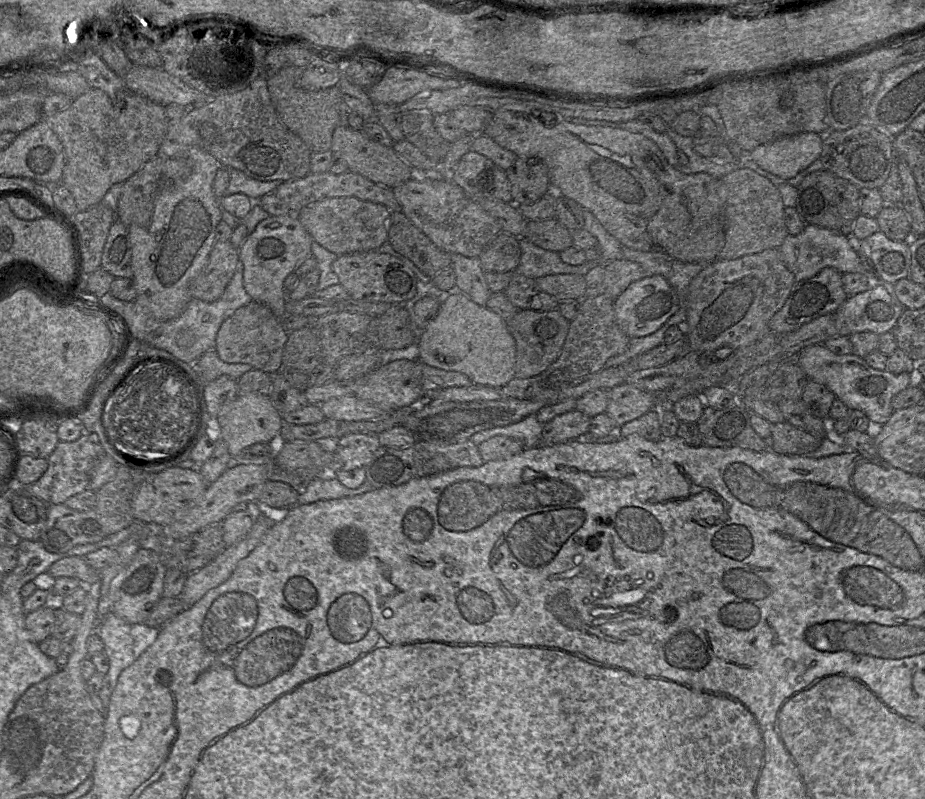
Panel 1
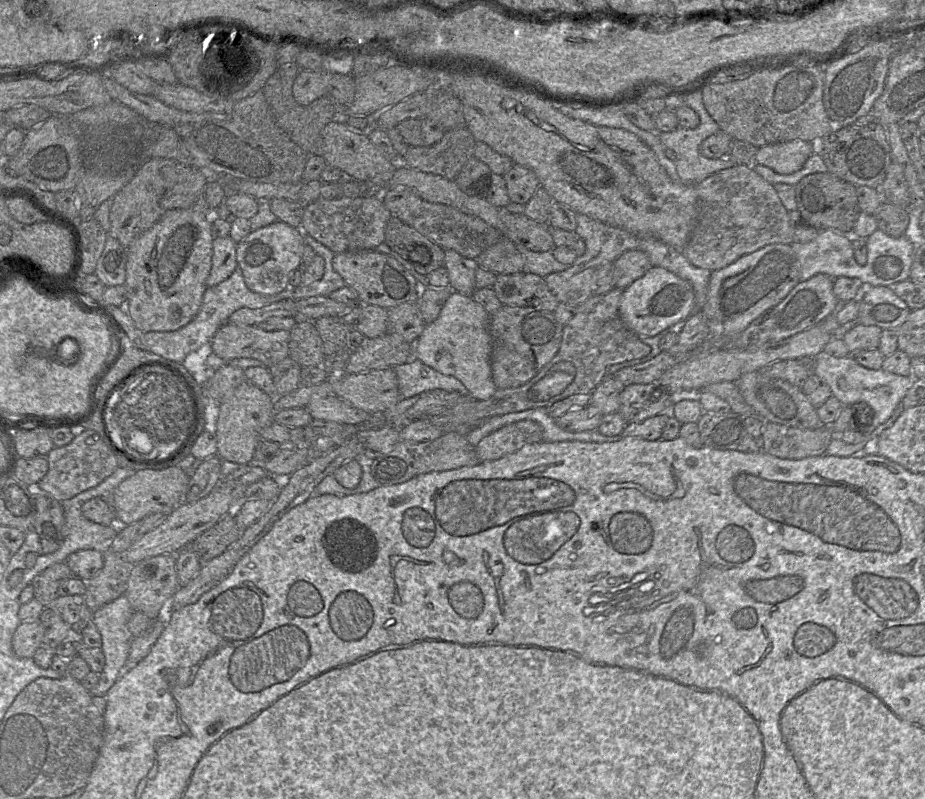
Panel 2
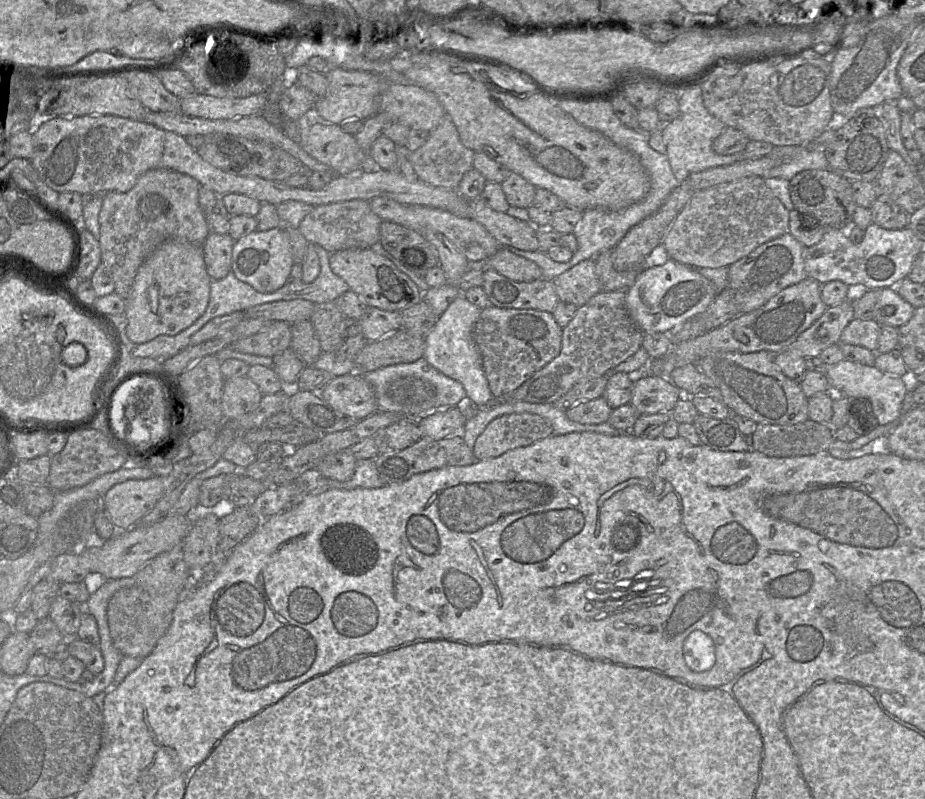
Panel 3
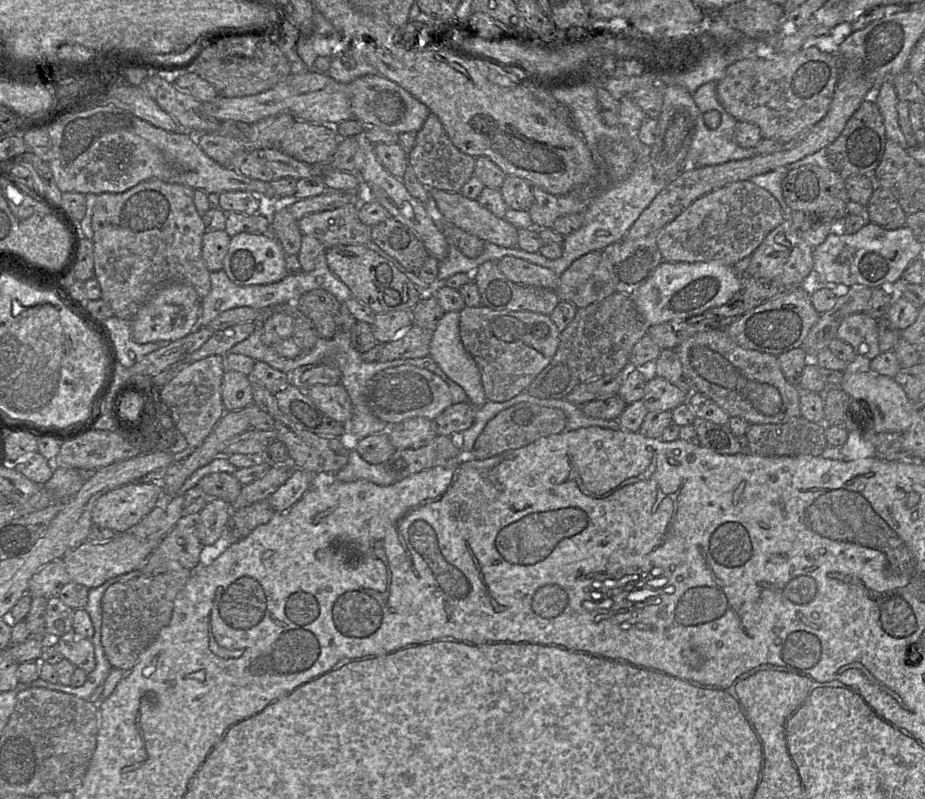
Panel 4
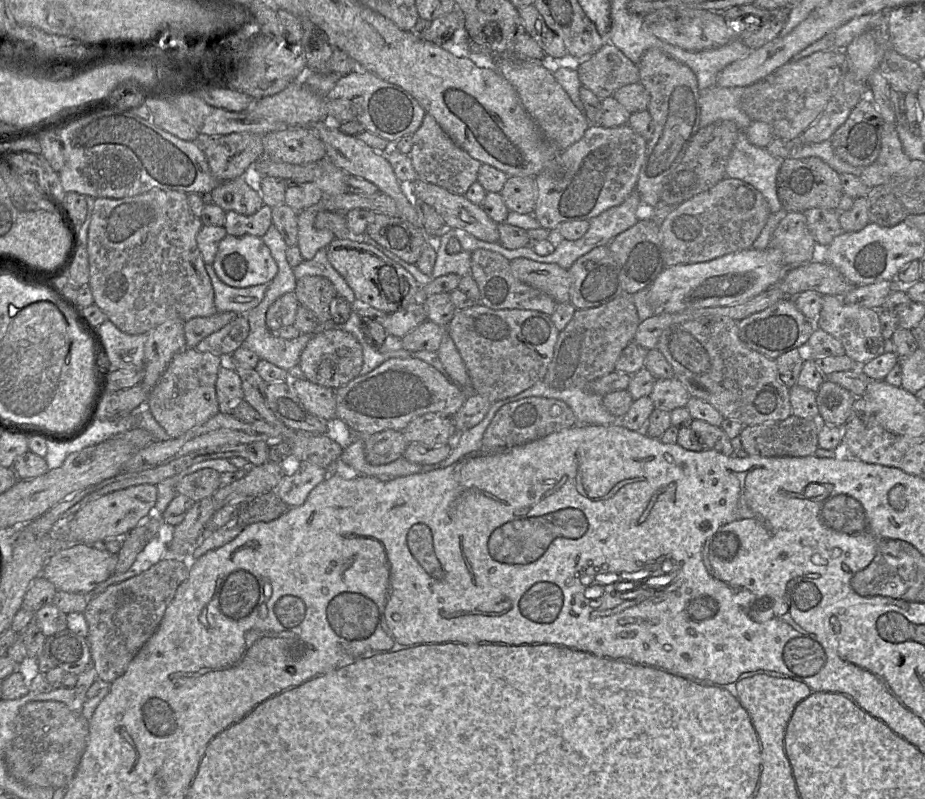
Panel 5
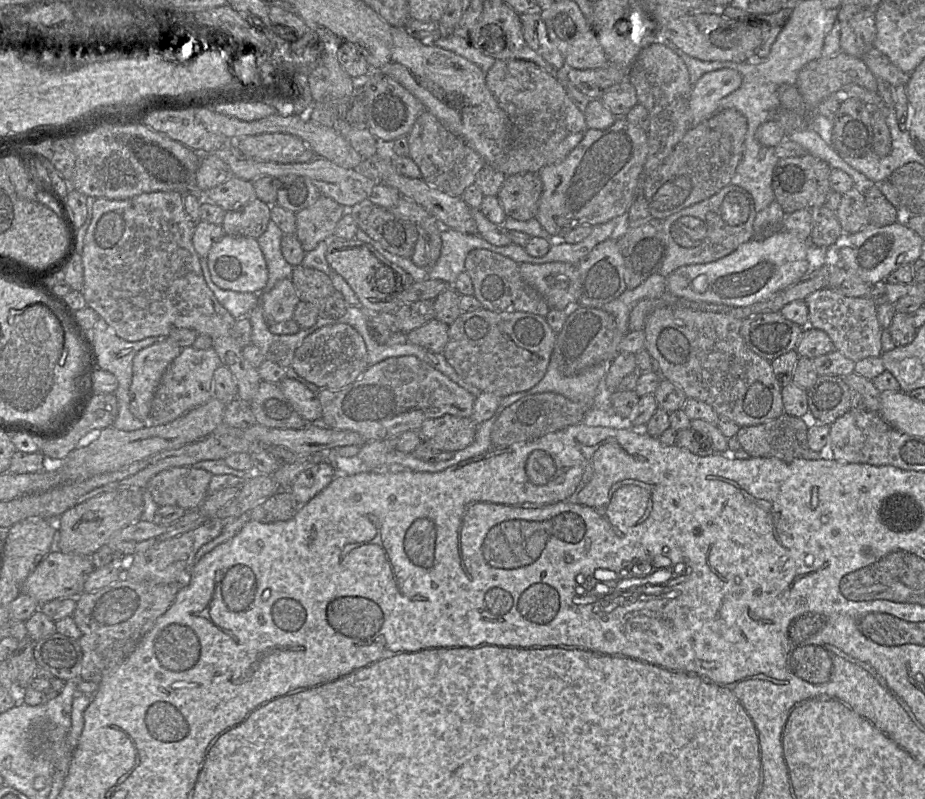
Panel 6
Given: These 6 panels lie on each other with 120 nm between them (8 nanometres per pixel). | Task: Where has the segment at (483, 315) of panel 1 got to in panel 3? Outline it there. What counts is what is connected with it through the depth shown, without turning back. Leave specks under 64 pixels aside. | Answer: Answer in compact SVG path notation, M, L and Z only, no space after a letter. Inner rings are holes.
M464 295L456 298L439 316L434 328L425 336L426 361L445 376L460 382L467 393L467 401L477 407L492 400L492 392L483 369L481 354L474 340L474 327L481 310Z

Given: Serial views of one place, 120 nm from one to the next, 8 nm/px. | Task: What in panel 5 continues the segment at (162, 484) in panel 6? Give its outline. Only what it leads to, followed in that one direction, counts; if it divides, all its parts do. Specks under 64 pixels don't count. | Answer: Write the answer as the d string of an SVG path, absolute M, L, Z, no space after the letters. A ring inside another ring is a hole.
M206 468L183 477L176 486L176 493L198 502L212 498L220 487L220 473Z

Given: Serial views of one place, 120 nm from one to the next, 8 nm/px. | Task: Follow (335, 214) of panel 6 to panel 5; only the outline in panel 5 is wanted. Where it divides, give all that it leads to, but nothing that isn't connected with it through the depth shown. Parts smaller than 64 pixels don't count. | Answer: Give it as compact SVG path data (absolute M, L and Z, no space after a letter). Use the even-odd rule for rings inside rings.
M320 203L309 208L306 208L297 215L297 222L298 222L298 244L297 246L300 249L301 255L303 260L310 260L312 259L316 252L321 248L327 248L328 245L336 239L333 232L330 230L320 230L317 229L314 225L315 217L320 211L326 211L321 209Z

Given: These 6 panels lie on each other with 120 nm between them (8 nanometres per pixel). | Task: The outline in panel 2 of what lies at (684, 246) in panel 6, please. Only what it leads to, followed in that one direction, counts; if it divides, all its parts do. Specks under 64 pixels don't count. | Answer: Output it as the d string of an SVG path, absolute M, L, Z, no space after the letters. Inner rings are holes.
M736 164L694 186L698 213L695 226L681 252L692 265L713 272L766 245L791 245L794 242L787 209L774 186L758 175L751 165Z

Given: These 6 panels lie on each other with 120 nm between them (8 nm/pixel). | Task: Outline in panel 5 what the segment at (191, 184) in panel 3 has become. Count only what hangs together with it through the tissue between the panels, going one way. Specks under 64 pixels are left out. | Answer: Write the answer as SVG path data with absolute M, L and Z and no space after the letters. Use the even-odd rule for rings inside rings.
M153 188L120 199L95 198L86 243L88 285L94 304L119 330L131 335L144 334L168 319L179 318L187 322L218 313L211 280L196 241L202 226L201 219L191 212L184 192Z

